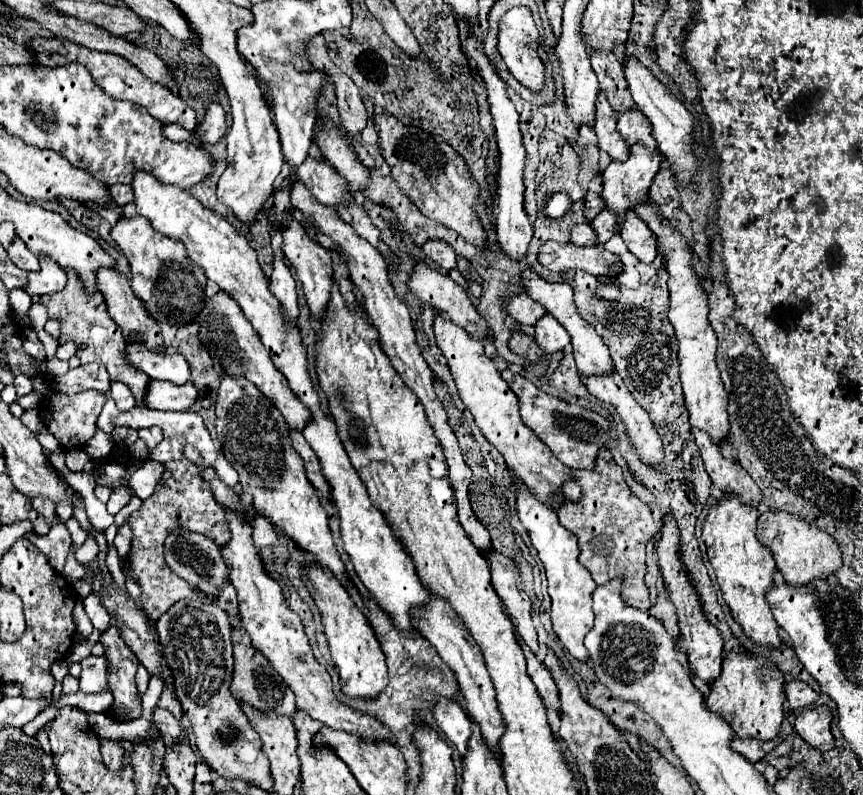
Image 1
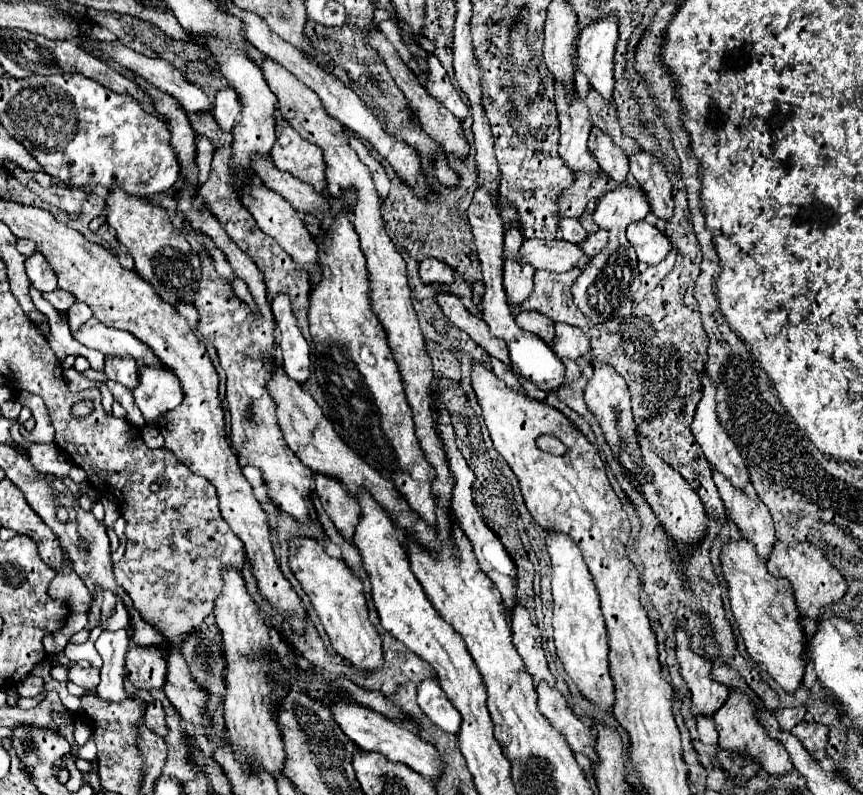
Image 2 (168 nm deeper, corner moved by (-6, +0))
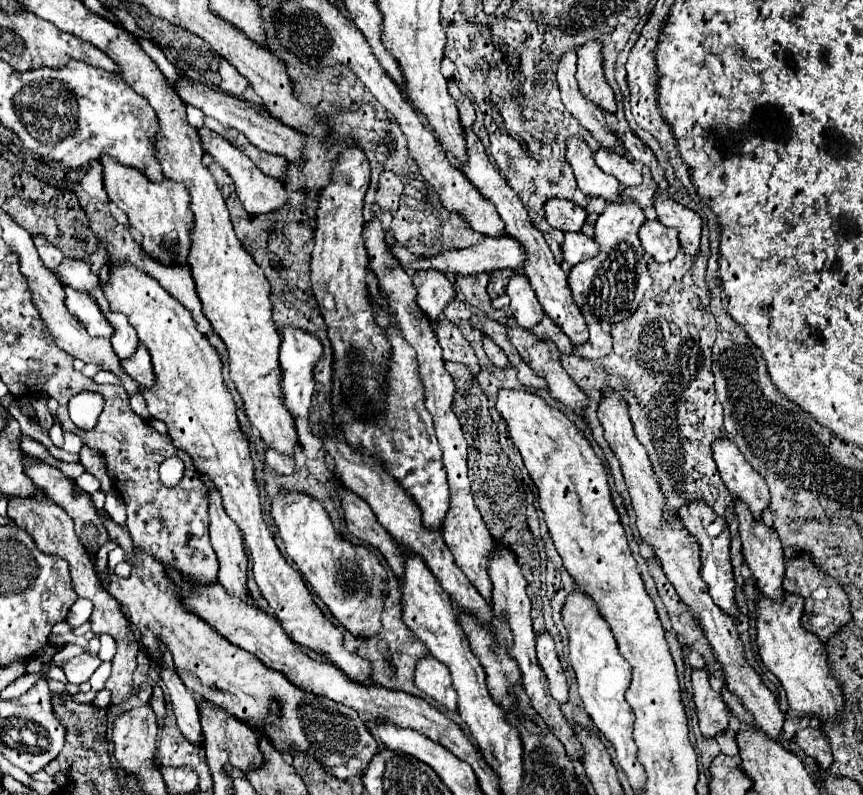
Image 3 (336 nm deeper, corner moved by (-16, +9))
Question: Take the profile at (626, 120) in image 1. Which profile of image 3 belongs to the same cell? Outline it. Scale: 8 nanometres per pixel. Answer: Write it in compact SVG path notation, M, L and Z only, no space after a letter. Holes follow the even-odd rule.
M664 193L654 195L654 209L658 213L658 221L666 227L674 227L680 233L680 245L686 253L696 255L700 249L700 231L702 219L692 209L680 205Z

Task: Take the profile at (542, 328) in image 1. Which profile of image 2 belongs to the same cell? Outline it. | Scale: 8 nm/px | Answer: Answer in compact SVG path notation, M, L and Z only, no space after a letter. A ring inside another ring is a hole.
M556 324L556 340L552 350L564 360L576 360L584 354L590 352L590 340L586 338L586 334L570 324Z

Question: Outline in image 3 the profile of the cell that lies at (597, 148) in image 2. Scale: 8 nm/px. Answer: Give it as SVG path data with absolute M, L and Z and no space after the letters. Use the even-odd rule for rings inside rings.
M598 149L598 153L594 155L596 159L596 165L604 171L604 173L610 173L614 175L622 187L634 187L634 185L640 185L642 177L640 173L636 171L636 167L630 163L630 159L626 155L620 155L612 149Z

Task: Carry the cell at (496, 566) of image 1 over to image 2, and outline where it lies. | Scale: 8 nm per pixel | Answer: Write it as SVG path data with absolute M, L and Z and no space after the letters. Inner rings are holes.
M516 604L512 610L512 634L514 634L514 646L528 670L528 674L534 678L534 682L546 682L548 686L554 686L554 676L548 670L548 662L544 656L544 650L540 646L540 632L530 622L530 614L524 606Z

